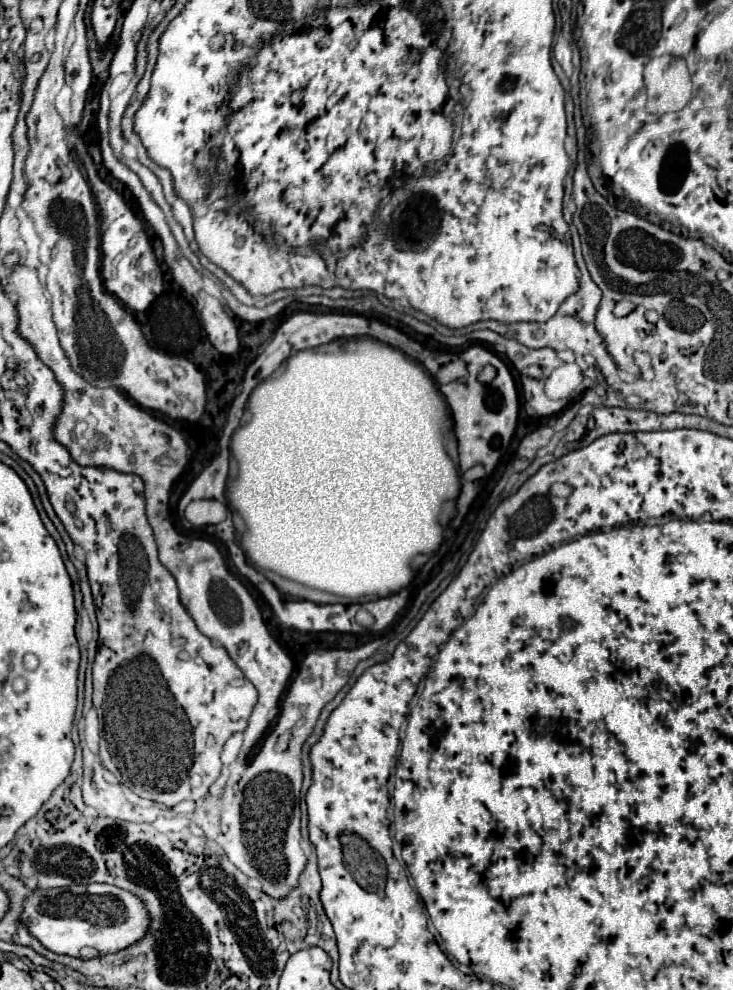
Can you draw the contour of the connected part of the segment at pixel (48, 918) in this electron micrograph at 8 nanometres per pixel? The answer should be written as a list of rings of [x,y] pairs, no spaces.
[[[111,884],[35,890],[23,902],[21,914],[21,922],[27,926],[29,934],[47,950],[75,958],[103,956],[127,944],[135,944],[135,940],[141,940],[143,932],[147,932],[147,920],[147,910],[139,904],[139,898]]]

